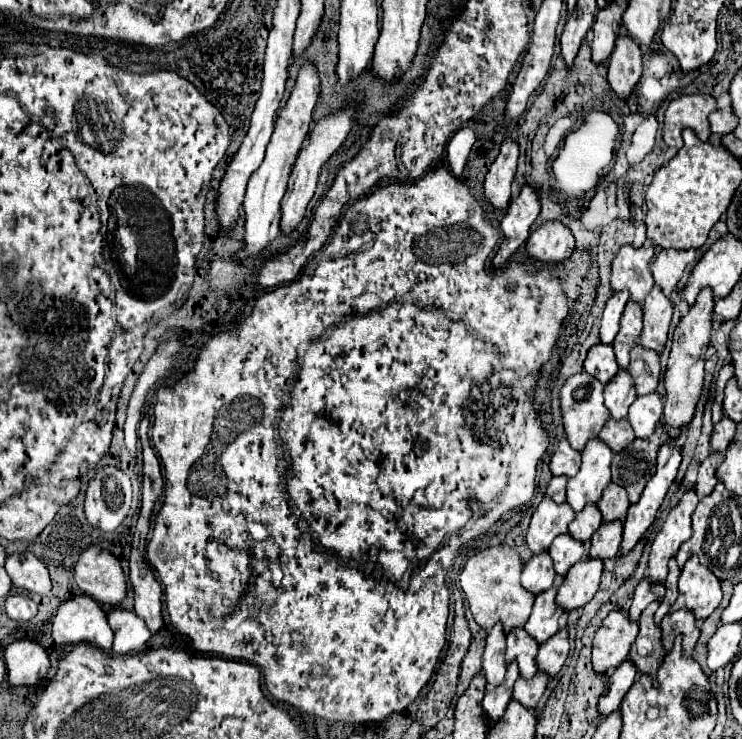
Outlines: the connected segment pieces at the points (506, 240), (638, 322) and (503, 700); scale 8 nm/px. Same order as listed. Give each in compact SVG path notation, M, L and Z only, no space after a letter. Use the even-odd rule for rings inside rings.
M525 185L519 197L509 203L509 209L501 221L503 241L493 259L493 269L505 265L515 255L515 251L527 243L531 225L535 223L537 215L539 215L539 193L537 189Z
M629 301L623 317L621 317L621 329L613 341L613 349L617 355L617 363L619 367L627 367L629 365L629 351L635 345L639 333L643 329L643 313L641 313L641 305L635 301Z
M511 661L511 663L507 665L507 675L505 675L505 681L501 683L501 687L489 689L489 691L485 693L483 709L485 709L485 713L487 713L487 717L489 717L491 723L495 723L495 721L505 713L507 703L509 703L509 699L511 699L511 695L513 695L513 685L515 685L517 677L519 677L517 661Z

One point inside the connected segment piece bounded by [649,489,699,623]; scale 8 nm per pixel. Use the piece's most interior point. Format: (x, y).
(677, 529)

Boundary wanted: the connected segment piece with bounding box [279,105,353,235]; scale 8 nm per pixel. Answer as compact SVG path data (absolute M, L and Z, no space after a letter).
M347 105L347 109L343 113L335 113L335 115L327 115L325 119L319 119L313 129L311 129L311 135L309 135L309 143L307 147L303 147L297 155L297 163L293 165L293 171L291 171L291 177L289 177L289 185L287 185L287 193L281 201L281 235L291 235L299 221L305 217L305 209L307 209L307 203L311 201L313 193L315 193L315 187L317 187L317 179L319 179L319 171L321 167L325 165L325 161L341 147L341 143L345 141L349 129L351 129L351 123L353 123L353 107Z

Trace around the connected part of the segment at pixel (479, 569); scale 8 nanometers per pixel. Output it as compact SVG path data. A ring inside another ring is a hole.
M493 545L487 547L483 551L477 551L475 555L471 555L461 571L461 589L467 597L469 609L475 617L475 621L489 631L495 623L503 623L505 633L509 633L513 627L523 627L525 621L529 619L531 607L533 607L533 593L529 593L523 585L519 585L519 575L521 575L521 567L523 561L519 557L519 553L505 545Z

